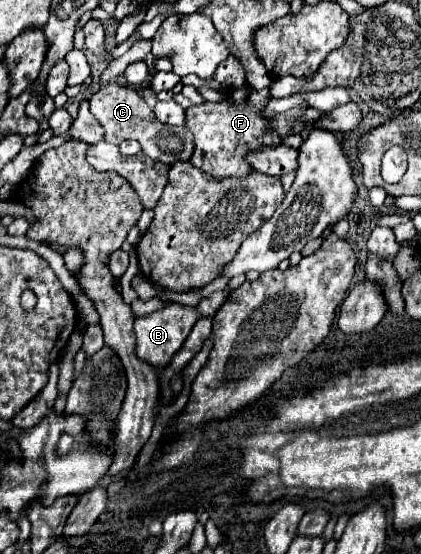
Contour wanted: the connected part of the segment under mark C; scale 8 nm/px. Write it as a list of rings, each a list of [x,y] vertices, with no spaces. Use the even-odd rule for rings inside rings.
[[[116,83],[104,85],[90,97],[90,111],[104,127],[104,141],[108,143],[120,145],[126,139],[134,139],[150,159],[162,161],[166,165],[174,165],[176,161],[190,161],[190,155],[194,155],[194,137],[190,131],[186,131],[186,127],[160,123],[148,103],[134,89]]]

